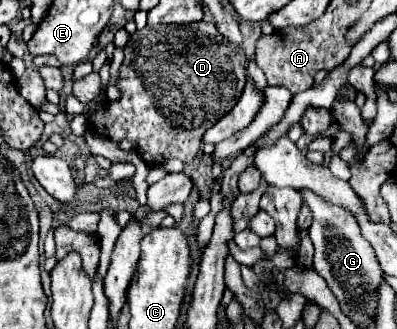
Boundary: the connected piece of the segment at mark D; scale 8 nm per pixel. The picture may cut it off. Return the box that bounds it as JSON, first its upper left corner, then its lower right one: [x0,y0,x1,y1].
[92,24,246,166]

